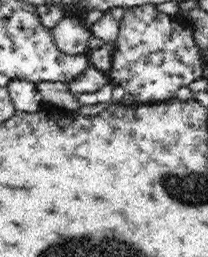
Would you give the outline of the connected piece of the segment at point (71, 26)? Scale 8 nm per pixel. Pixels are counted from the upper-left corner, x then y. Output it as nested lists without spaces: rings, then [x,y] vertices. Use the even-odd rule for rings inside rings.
[[[64,17],[50,29],[58,50],[67,55],[83,55],[89,47],[92,32],[86,29],[78,19]]]

